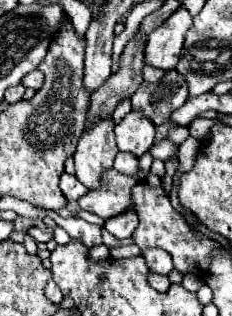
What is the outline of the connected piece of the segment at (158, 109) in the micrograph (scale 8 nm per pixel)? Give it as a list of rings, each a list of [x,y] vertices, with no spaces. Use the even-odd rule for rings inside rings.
[[[176,69],[164,73],[162,83],[142,83],[138,91],[130,97],[132,109],[144,111],[154,125],[168,121],[170,113],[188,99],[186,79],[178,75]]]

